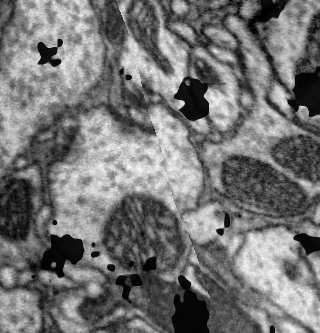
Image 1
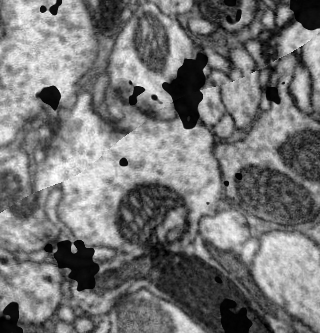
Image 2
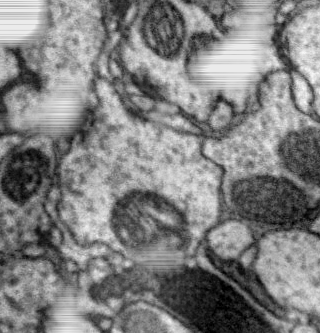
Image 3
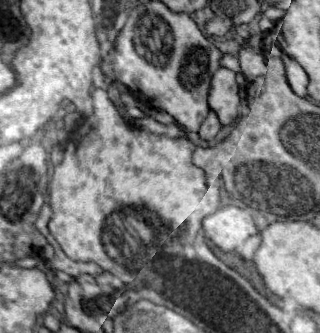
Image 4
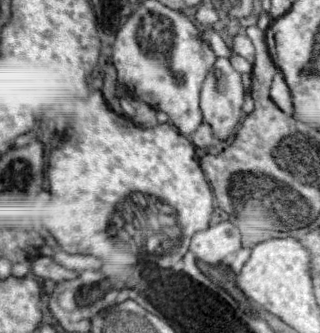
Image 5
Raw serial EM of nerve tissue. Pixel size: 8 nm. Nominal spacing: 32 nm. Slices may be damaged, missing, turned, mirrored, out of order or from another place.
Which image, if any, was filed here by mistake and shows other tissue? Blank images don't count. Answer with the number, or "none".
none

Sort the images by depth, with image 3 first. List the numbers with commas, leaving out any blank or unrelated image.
3, 4, 2, 5, 1

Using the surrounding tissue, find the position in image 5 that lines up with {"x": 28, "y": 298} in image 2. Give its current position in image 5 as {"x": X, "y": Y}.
{"x": 10, "y": 316}

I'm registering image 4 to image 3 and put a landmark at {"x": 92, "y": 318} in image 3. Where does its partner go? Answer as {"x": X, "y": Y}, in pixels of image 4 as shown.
{"x": 86, "y": 331}

